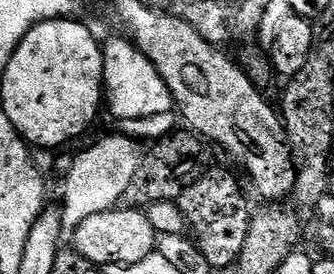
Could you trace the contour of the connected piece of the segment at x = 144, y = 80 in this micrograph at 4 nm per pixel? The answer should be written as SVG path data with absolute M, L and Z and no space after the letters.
M128 37L113 38L103 46L105 56L104 97L107 99L107 110L117 120L135 120L143 116L159 116L159 112L170 112L174 109L173 97L159 72L143 56L143 52L133 45Z

